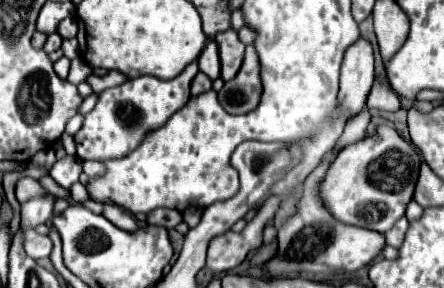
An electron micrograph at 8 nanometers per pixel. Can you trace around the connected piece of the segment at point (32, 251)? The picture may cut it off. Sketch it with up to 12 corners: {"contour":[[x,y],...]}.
{"contour":[[24,229],[24,251],[42,259],[52,251],[50,237]]}

